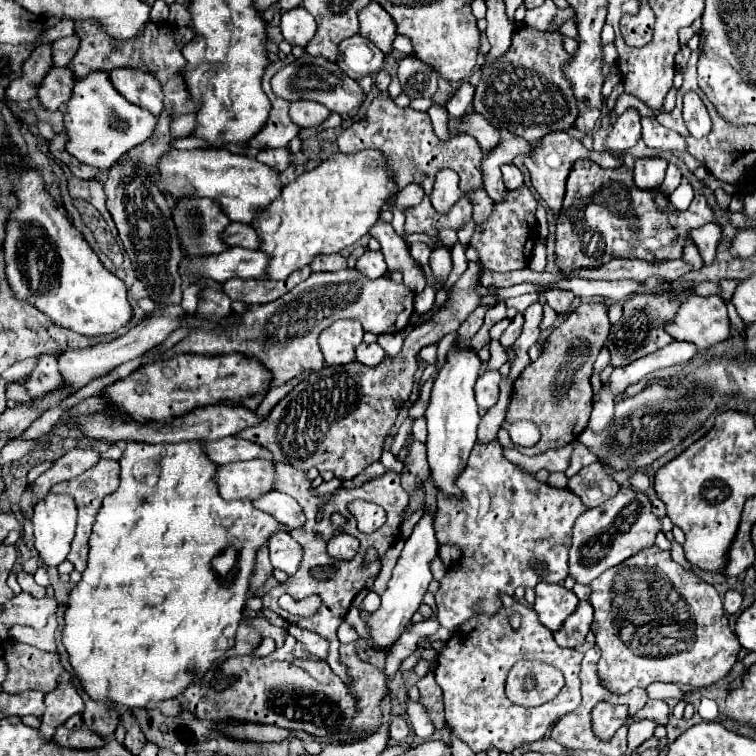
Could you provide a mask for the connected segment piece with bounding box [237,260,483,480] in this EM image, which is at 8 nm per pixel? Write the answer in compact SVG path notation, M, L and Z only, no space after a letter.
M479 260L469 262L469 268L451 286L449 298L435 316L405 336L403 350L397 358L385 358L379 366L363 366L361 362L323 366L323 370L309 374L279 400L259 426L245 428L237 436L261 444L273 454L275 462L293 464L299 470L331 470L345 480L363 472L369 464L379 460L383 442L391 434L403 402L409 400L413 374L417 370L417 352L423 346L437 344L445 334L457 332L479 306L481 296L477 288L481 286L481 270L483 264Z

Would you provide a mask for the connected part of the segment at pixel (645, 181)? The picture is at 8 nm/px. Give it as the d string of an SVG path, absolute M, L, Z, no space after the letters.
M651 158L651 160L639 160L633 168L635 185L643 190L657 190L665 178L667 160L663 158Z

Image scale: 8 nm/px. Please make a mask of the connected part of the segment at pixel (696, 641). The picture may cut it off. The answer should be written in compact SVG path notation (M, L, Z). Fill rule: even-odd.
M657 546L639 550L639 554L633 554L627 558L627 562L605 570L605 574L591 582L591 588L593 592L589 602L595 608L591 632L595 634L595 644L603 652L597 664L599 678L603 678L609 690L625 694L635 686L647 688L651 682L675 682L701 688L727 676L735 664L741 644L729 628L721 596L693 570L685 570L681 564L677 564L669 550L661 550Z

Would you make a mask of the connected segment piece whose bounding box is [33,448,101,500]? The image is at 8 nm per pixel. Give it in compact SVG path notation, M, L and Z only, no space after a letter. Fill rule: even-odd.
M73 448L73 450L69 450L65 456L55 460L53 466L47 472L43 472L33 482L35 496L39 500L45 498L51 486L55 486L59 482L65 482L65 480L71 480L77 474L83 474L85 470L95 466L99 460L101 460L101 456L99 456L97 450L91 450L91 448Z

